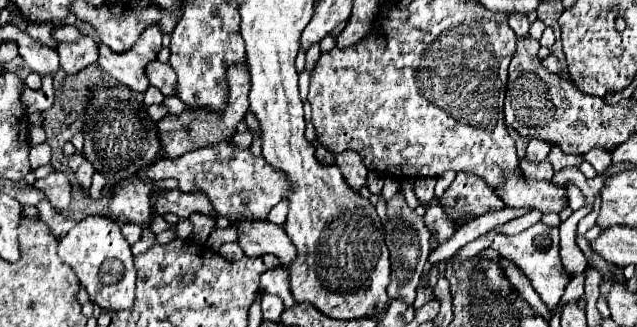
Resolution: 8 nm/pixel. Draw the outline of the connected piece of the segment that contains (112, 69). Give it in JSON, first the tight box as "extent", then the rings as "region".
{"extent":[99,25,163,91],"region":[[[149,25],[139,41],[133,45],[127,53],[115,53],[105,45],[99,45],[99,67],[103,67],[109,77],[119,81],[121,85],[145,91],[149,87],[149,81],[145,77],[145,65],[153,61],[161,49],[163,31],[159,25]]]}

